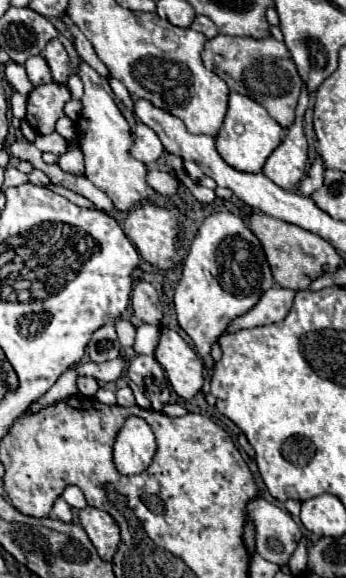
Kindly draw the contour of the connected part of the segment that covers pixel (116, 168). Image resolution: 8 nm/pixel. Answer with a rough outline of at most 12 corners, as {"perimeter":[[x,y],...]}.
{"perimeter":[[87,63],[75,123],[85,177],[119,211],[153,199],[131,127]]}

